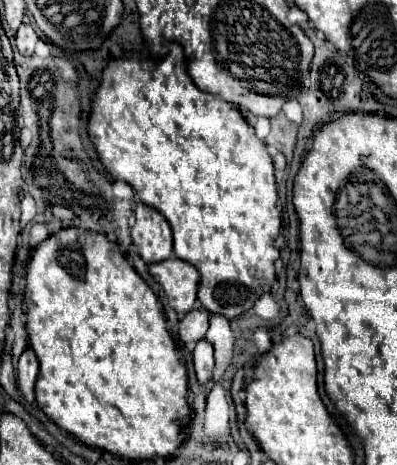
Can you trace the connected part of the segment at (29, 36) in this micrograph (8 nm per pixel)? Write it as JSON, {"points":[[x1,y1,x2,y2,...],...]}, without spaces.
{"points":[[20,25,18,31,16,31,16,47,22,55,32,55,34,53,34,45,38,41,38,33,34,31,32,25]]}

